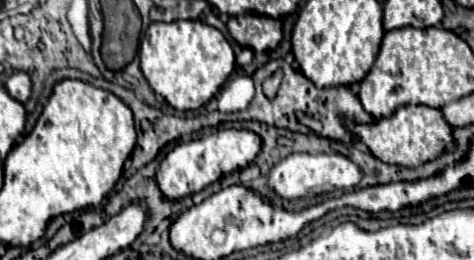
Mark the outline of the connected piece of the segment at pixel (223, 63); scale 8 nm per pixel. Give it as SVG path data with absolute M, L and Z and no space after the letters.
M203 21L151 23L139 47L139 61L149 87L177 111L191 111L209 103L235 67L233 49L223 33Z

